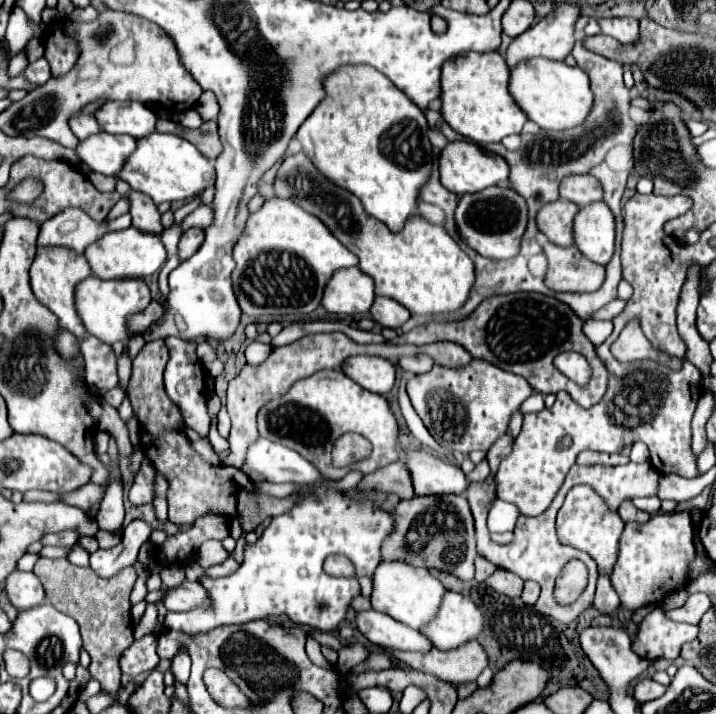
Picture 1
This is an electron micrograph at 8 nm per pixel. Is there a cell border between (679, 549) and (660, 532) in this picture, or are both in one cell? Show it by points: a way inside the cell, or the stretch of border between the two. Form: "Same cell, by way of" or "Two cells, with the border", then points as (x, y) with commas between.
Same cell, by way of (670, 539)

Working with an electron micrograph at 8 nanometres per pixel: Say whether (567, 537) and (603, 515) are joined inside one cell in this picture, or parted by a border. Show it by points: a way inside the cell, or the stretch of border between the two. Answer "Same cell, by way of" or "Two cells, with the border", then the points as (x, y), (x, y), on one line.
Same cell, by way of (586, 527)

